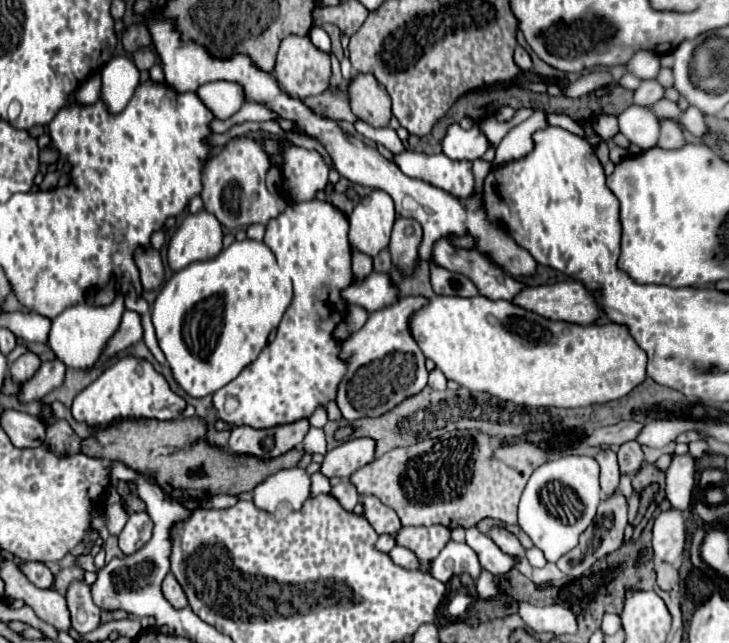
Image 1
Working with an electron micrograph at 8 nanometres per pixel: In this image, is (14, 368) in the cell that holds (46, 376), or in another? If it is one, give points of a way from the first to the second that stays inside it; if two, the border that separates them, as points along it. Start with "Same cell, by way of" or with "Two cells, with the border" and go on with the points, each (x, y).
Two cells, with the border (20, 386), (23, 383), (26, 383), (29, 379), (31, 379), (33, 375), (35, 375), (35, 373), (39, 370), (39, 367), (42, 365), (43, 361)

